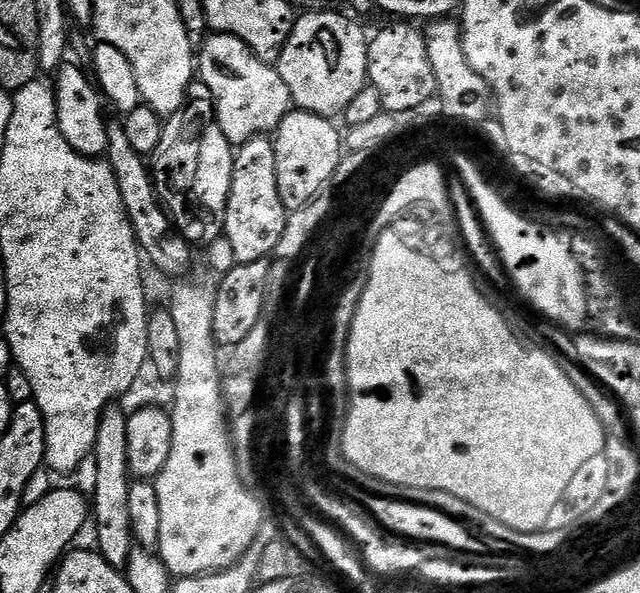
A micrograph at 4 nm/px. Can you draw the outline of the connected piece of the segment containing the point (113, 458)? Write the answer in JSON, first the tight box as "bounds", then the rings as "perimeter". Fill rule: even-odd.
{"bounds":[90,404,134,568],"perimeter":[[[113,404],[104,411],[98,424],[98,440],[94,457],[98,466],[98,484],[90,498],[90,518],[98,528],[98,551],[106,563],[124,568],[130,560],[134,539],[129,515],[129,495],[132,482],[128,469],[128,454],[131,452],[128,435],[128,414]]]}

